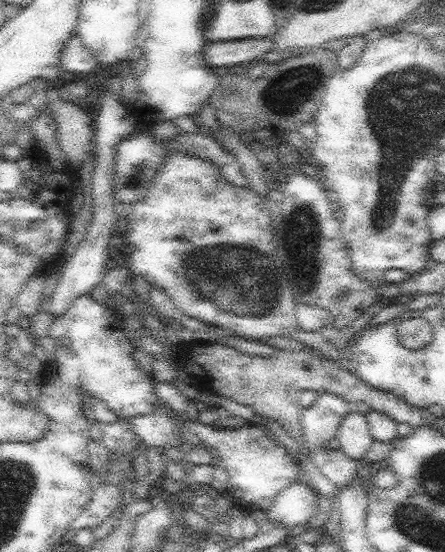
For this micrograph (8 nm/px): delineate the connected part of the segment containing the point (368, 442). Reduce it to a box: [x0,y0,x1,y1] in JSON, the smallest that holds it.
[337,408,375,461]

